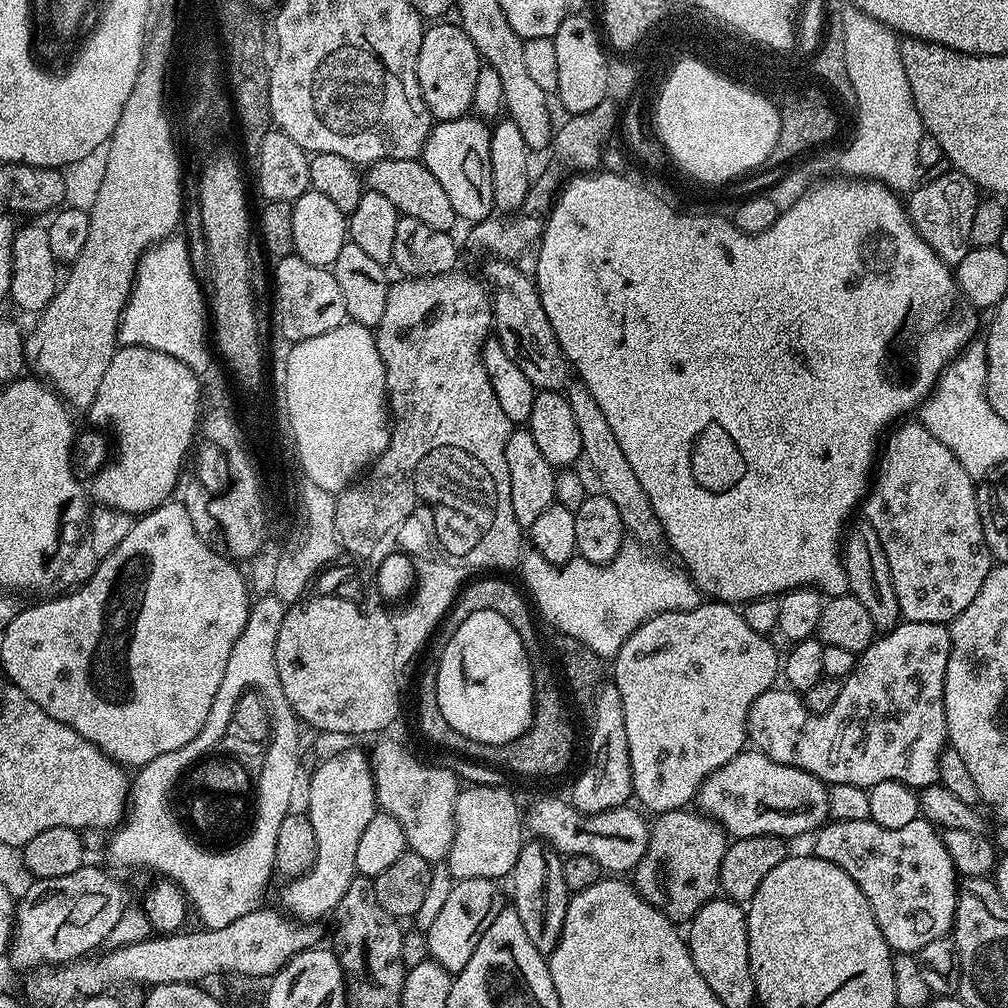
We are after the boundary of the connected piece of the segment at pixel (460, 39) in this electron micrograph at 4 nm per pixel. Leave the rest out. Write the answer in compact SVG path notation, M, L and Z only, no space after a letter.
M440 23L425 27L422 50L418 50L416 63L418 86L430 114L437 121L456 120L459 116L469 115L482 57L459 23Z

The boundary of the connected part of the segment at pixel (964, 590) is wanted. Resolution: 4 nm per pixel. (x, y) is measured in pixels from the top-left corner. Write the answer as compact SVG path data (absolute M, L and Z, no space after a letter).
M903 424L893 427L883 441L874 479L862 501L862 516L882 542L901 617L907 622L947 625L974 602L982 582L992 573L994 557L986 546L986 534L982 534L974 478L924 424Z

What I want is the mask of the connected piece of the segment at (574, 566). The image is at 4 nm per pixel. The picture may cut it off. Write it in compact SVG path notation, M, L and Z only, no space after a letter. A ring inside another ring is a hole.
M626 542L608 564L573 558L559 565L546 562L542 554L528 550L523 553L518 568L519 571L524 571L523 587L535 611L544 615L546 623L553 624L560 631L561 637L569 636L582 642L601 658L614 658L622 650L626 638L630 638L630 634L634 634L634 630L638 630L638 626L642 626L650 618L663 612L694 610L702 602L702 593L687 571L679 567L668 569L658 557L651 556L648 552L651 551L643 544Z

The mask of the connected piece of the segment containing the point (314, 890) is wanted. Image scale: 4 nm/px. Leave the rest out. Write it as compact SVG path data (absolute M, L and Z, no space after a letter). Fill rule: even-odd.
M344 748L328 756L316 768L307 781L309 808L307 815L314 826L314 838L318 838L318 854L314 866L305 876L287 881L280 892L279 907L287 915L301 922L320 922L324 915L335 913L346 886L357 876L354 857L362 830L378 810L376 783L372 777L372 762L367 751Z

